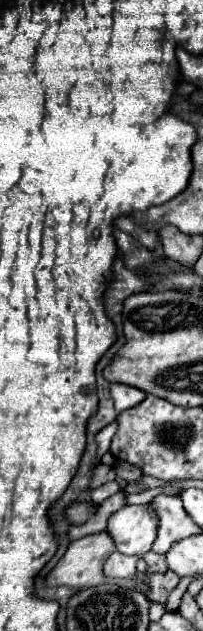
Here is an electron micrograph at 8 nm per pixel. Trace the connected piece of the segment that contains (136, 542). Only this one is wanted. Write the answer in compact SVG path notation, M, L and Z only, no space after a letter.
M125 505L123 509L115 511L115 515L111 515L111 519L107 521L107 533L113 537L117 551L141 557L151 549L157 537L157 519L153 511L149 511L145 505Z

